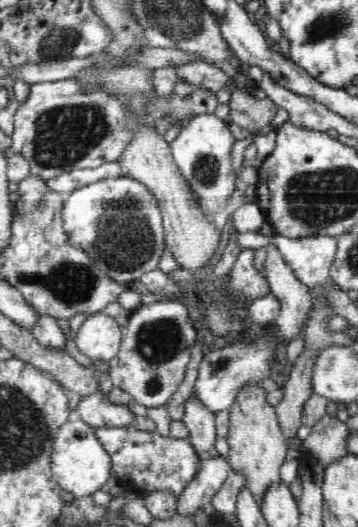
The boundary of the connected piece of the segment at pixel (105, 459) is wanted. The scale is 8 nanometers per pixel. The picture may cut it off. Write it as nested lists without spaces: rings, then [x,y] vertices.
[[[77,411],[69,414],[68,422],[62,424],[54,437],[51,463],[53,477],[64,492],[70,492],[74,498],[91,496],[101,489],[110,478],[111,458],[104,445],[97,439],[95,428],[83,422]]]

